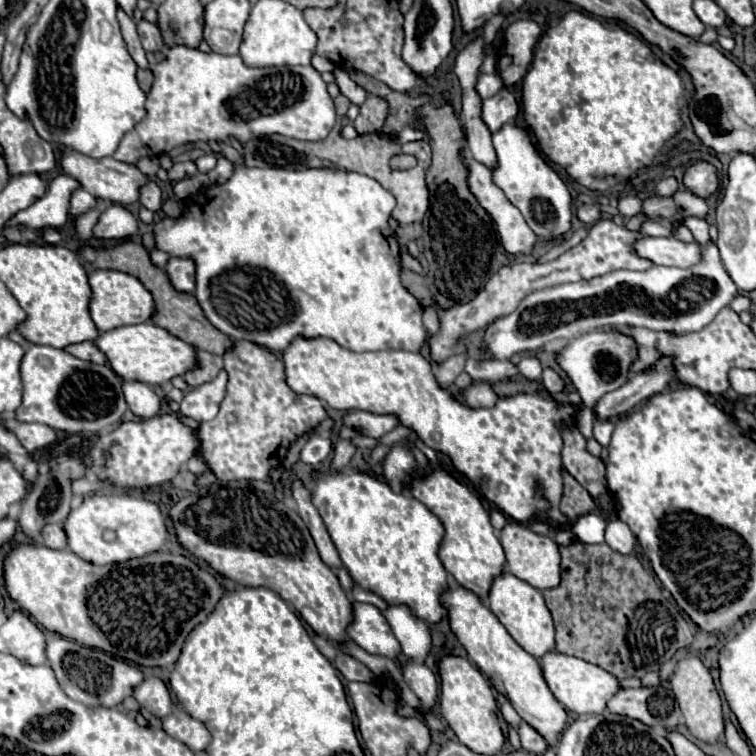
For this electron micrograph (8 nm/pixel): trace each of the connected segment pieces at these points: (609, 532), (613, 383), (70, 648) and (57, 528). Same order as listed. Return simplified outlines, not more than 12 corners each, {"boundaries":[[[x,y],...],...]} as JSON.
{"boundaries":[[[623,521],[607,523],[605,543],[631,553],[635,535]],[[591,331],[563,347],[563,371],[593,407],[619,389],[635,341]],[[61,635],[47,659],[73,701],[115,707],[143,673]],[[61,525],[43,529],[43,545],[67,549],[67,535]]]}

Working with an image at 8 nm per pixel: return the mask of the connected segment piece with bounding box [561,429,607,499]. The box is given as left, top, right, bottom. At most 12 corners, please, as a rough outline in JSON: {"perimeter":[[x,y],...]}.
{"perimeter":[[563,429],[565,469],[591,493],[607,493],[605,465],[579,429]]}

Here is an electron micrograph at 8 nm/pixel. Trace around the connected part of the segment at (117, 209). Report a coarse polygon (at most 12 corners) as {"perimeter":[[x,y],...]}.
{"perimeter":[[111,205],[99,217],[97,239],[127,239],[137,233],[137,219]]}

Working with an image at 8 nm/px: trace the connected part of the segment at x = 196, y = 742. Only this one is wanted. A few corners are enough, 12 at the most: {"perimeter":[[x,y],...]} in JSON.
{"perimeter":[[183,709],[161,721],[163,731],[203,751],[211,733]]}

